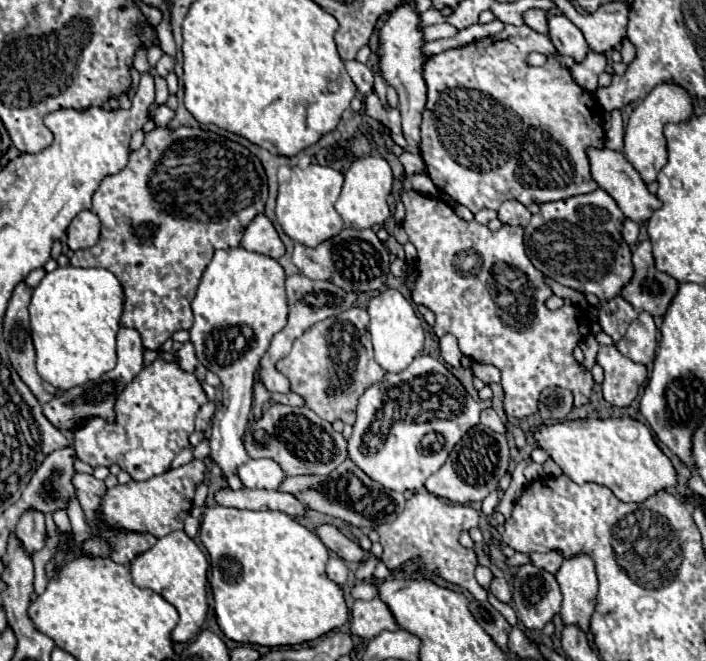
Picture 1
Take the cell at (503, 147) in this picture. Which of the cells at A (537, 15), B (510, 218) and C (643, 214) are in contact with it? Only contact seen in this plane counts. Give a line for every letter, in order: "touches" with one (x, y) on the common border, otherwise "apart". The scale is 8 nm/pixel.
A: touches (536, 31)
B: touches (512, 199)
C: touches (589, 163)

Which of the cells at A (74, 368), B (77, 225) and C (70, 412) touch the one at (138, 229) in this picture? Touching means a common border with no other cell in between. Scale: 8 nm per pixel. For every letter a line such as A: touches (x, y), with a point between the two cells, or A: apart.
A: touches (116, 279)
B: touches (99, 231)
C: touches (137, 332)

